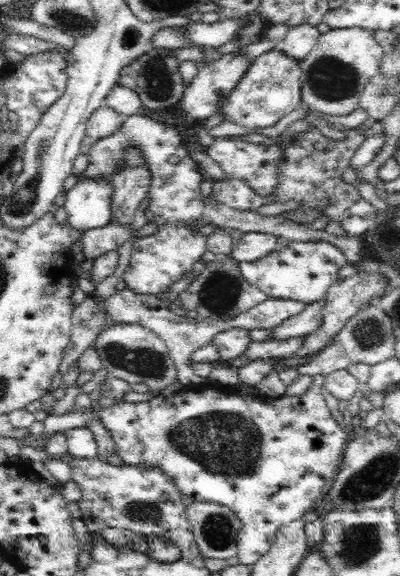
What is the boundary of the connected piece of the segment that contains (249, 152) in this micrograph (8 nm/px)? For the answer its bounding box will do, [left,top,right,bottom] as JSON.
[205,137,281,196]

